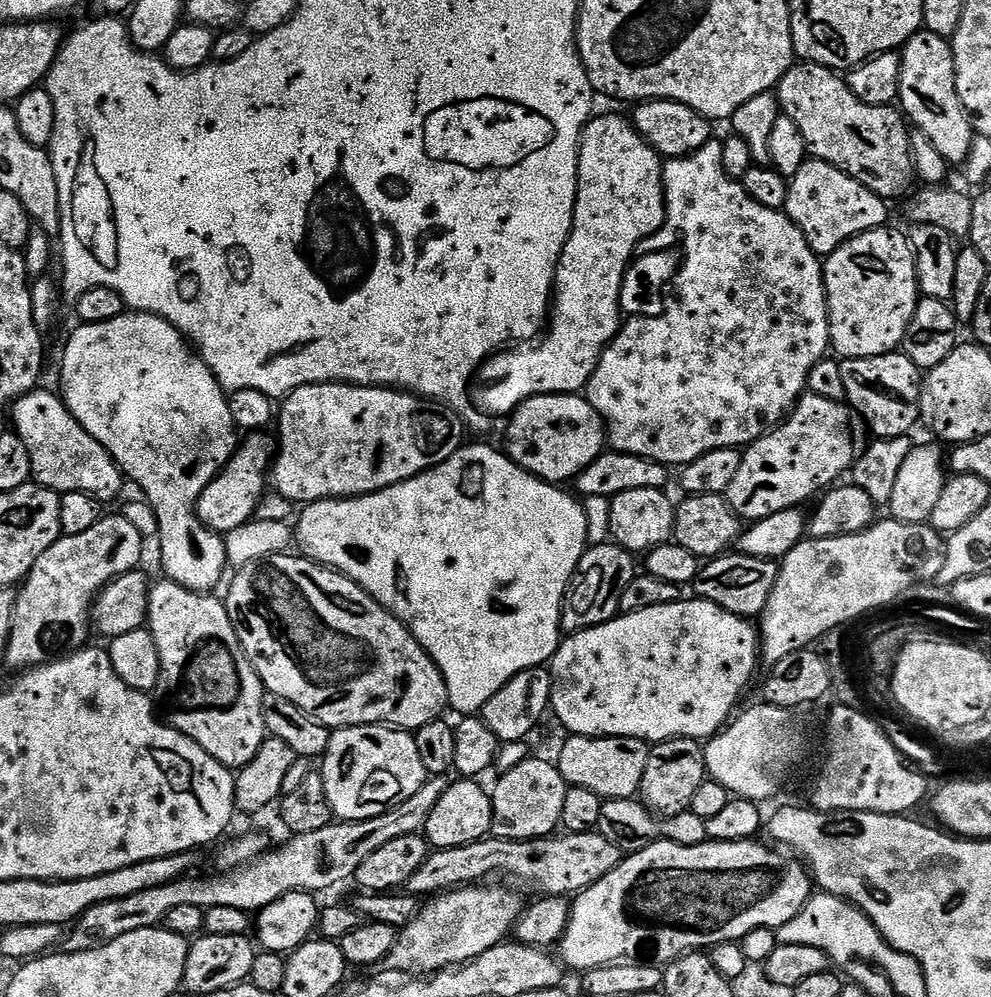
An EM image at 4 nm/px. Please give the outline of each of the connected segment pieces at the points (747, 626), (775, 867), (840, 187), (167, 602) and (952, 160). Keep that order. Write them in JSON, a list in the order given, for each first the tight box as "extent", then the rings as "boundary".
[{"extent":[550,599,761,742],"boundary":[[[691,599],[618,614],[605,624],[565,635],[550,661],[550,708],[561,726],[574,736],[625,736],[645,742],[681,738],[704,742],[719,733],[733,719],[736,703],[751,686],[756,663],[761,663],[758,628],[751,619],[730,614],[714,602]]]},{"extent":[558,838,814,974],"boundary":[[[661,838],[656,843],[643,848],[640,852],[625,855],[621,859],[620,865],[614,870],[610,870],[610,874],[606,874],[606,878],[602,878],[596,884],[591,884],[590,887],[585,888],[583,892],[579,893],[571,901],[572,913],[570,914],[570,922],[566,926],[564,937],[560,939],[558,945],[558,956],[565,969],[572,971],[573,968],[577,974],[583,974],[607,964],[619,964],[621,962],[643,962],[657,966],[667,966],[677,960],[679,956],[686,956],[690,952],[710,950],[722,942],[730,942],[731,940],[739,942],[743,940],[746,934],[750,934],[750,930],[781,928],[783,924],[793,920],[803,910],[805,902],[812,899],[814,895],[814,881],[807,867],[799,859],[793,858],[791,855],[785,854],[775,847],[772,847],[773,849],[767,848],[766,845],[759,844],[760,842],[756,838],[739,840],[738,842],[713,840],[699,844],[698,846],[682,846],[681,844],[674,843],[673,840]]]},{"extent":[783,158,889,258],"boundary":[[[809,158],[802,170],[798,170],[798,174],[788,180],[783,211],[796,223],[798,230],[802,230],[810,250],[816,256],[827,258],[847,240],[861,236],[863,232],[885,227],[889,223],[888,208],[884,199],[866,190],[866,186],[850,178],[850,174],[821,160]]]},{"extent":[146,578,266,770],"boundary":[[[164,578],[153,583],[152,593],[148,596],[148,623],[146,625],[154,638],[154,646],[158,646],[160,659],[160,682],[158,700],[162,705],[162,716],[173,728],[183,736],[193,740],[210,758],[224,765],[229,770],[239,770],[258,754],[262,742],[266,738],[264,726],[264,698],[266,689],[258,678],[248,655],[238,642],[238,634],[234,630],[234,622],[230,622],[228,605],[216,594],[205,594],[186,590],[173,580]]]},{"extent":[898,30,974,165],"boundary":[[[921,30],[905,42],[900,52],[898,104],[903,115],[914,125],[915,131],[926,134],[926,138],[934,142],[938,154],[942,154],[942,158],[946,158],[949,165],[963,165],[970,154],[974,133],[970,118],[958,98],[954,54],[951,43],[945,37]]]}]

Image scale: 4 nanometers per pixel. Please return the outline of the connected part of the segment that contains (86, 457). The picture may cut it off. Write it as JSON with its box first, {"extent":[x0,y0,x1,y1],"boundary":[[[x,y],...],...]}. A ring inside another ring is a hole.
{"extent":[10,391,126,502],"boundary":[[[40,391],[28,392],[10,408],[10,420],[16,423],[14,430],[30,452],[35,483],[61,494],[85,492],[101,502],[114,499],[126,485],[126,477],[116,461],[70,414],[55,391]]]}

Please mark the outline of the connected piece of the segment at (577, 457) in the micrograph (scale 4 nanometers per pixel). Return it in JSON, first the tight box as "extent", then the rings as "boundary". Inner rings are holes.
{"extent":[506,394,606,486],"boundary":[[[580,394],[530,398],[516,407],[507,424],[506,454],[509,458],[538,479],[557,486],[563,485],[563,480],[575,481],[580,472],[586,470],[586,466],[590,466],[590,462],[594,462],[594,458],[598,458],[606,448],[604,421],[592,403]]]}

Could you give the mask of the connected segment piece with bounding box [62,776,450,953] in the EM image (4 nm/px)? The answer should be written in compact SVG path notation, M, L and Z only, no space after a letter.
M448 776L425 779L418 794L406 798L402 806L394 806L394 810L378 814L378 818L336 820L322 826L322 830L313 830L311 834L295 834L289 844L284 844L281 848L273 847L243 868L208 876L205 880L175 880L169 884L154 886L154 890L142 890L142 894L130 894L130 898L118 898L114 902L96 904L75 921L74 927L63 941L63 951L89 952L103 944L114 942L114 938L122 938L122 934L159 928L163 925L166 914L170 914L170 910L175 910L177 906L198 906L205 910L231 906L234 910L255 914L270 906L270 902L278 902L278 898L291 892L321 894L320 892L342 883L343 880L351 881L358 866L362 866L362 862L366 862L366 858L370 858L374 850L386 846L386 842L394 842L394 838L406 838L423 833L426 818L430 818L430 810L434 810L438 798L446 794L449 783Z

